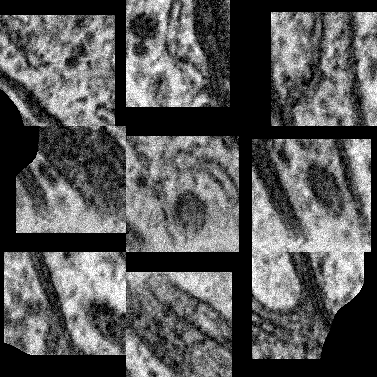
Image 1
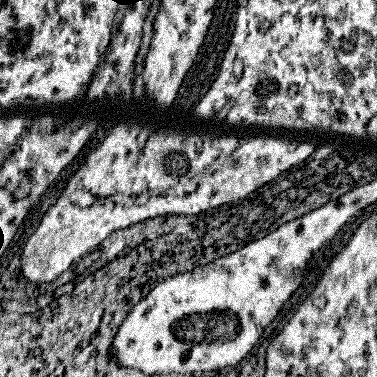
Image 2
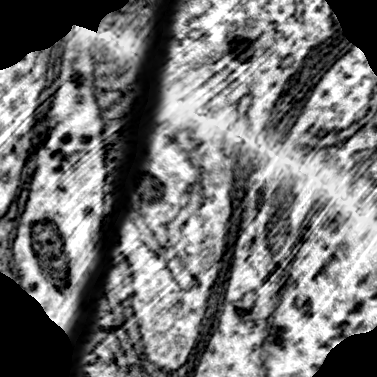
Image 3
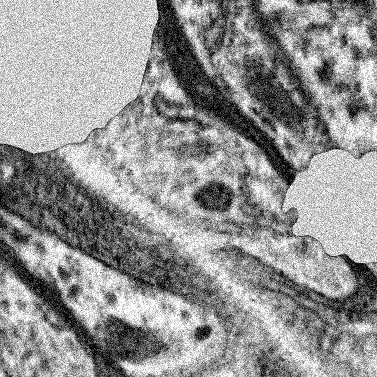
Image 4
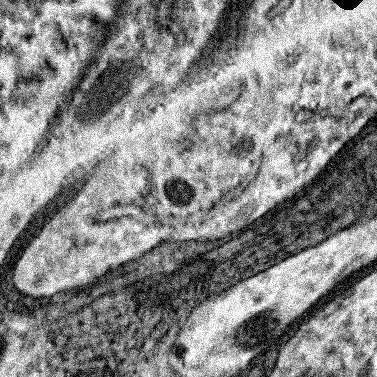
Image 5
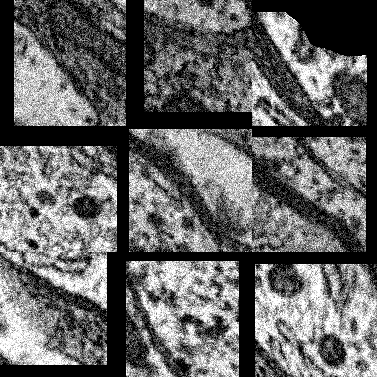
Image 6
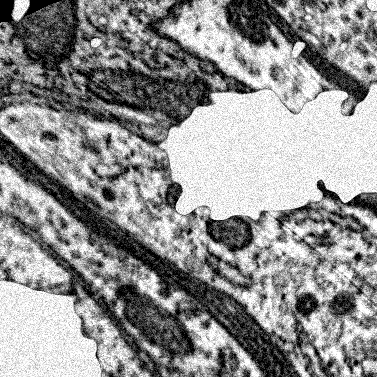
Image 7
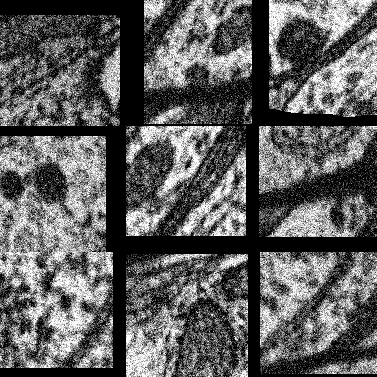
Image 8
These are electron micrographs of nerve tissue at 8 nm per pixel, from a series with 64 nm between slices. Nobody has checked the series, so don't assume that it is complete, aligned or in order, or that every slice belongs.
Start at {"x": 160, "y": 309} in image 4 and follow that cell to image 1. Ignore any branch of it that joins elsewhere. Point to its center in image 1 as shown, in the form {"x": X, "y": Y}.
{"x": 113, "y": 315}

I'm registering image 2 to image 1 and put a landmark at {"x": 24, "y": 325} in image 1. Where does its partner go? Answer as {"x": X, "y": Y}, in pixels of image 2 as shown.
{"x": 288, "y": 372}

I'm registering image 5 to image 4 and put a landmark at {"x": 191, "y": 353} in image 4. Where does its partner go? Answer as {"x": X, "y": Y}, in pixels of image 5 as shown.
{"x": 187, "y": 367}

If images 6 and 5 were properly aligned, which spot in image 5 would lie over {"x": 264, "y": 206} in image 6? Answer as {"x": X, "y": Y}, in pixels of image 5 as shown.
{"x": 111, "y": 174}

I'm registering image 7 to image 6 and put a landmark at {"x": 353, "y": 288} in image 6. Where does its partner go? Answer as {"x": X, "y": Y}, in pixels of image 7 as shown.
{"x": 169, "y": 242}

